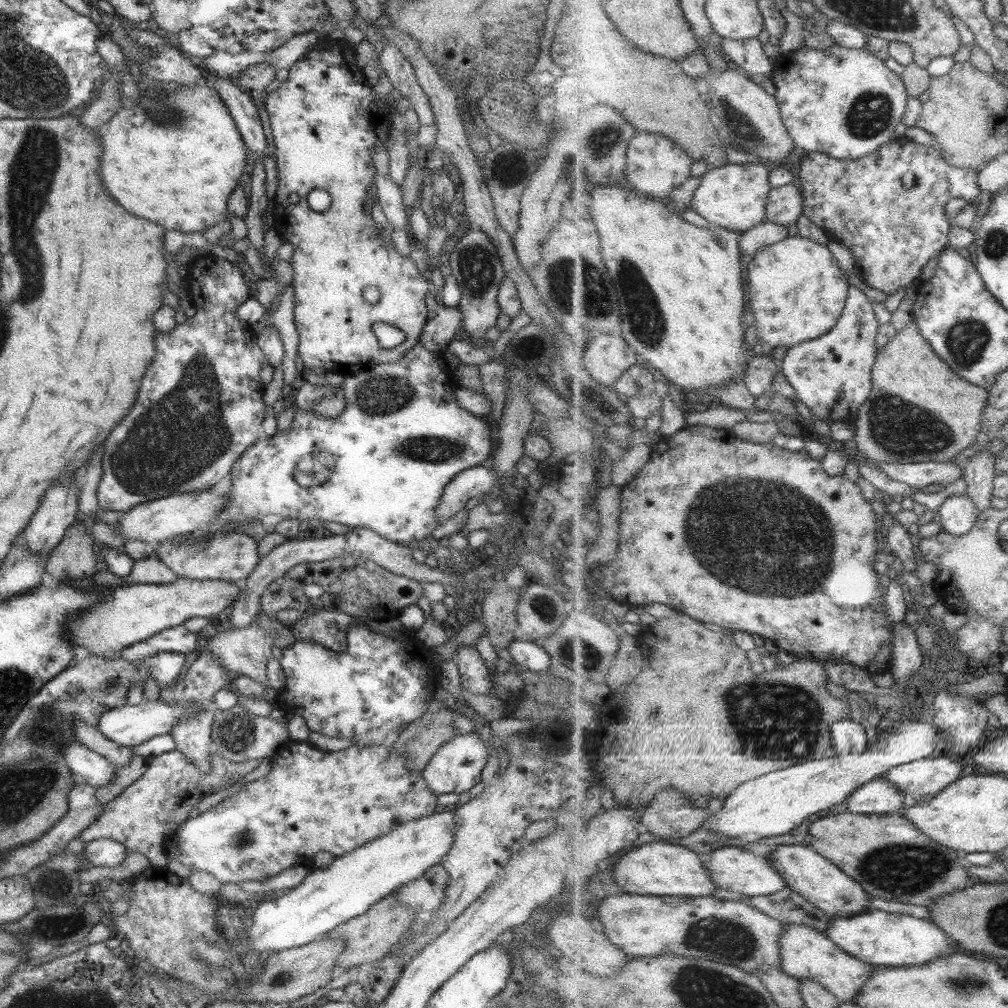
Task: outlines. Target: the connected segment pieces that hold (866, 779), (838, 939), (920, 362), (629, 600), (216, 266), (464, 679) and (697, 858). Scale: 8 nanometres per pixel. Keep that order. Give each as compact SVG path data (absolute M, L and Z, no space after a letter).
M902 720L886 732L876 731L864 751L812 760L741 784L732 796L723 799L722 809L713 812L712 820L707 824L712 831L731 838L745 838L753 834L767 838L787 834L811 815L844 803L863 784L871 783L892 767L931 757L937 746L937 734L942 731L933 725Z
M871 908L854 915L844 917L833 917L831 919L830 931L826 935L835 941L845 952L858 957L859 960L881 967L914 967L920 964L929 963L930 960L938 959L943 955L951 953L949 942L952 937L934 924L933 920L920 919L916 916L899 913L885 912Z
M913 321L883 347L879 348L873 370L874 390L855 418L858 450L869 462L945 462L970 448L981 437L983 417L990 393L988 389L965 380L934 351L930 341Z
M688 425L674 436L662 437L652 446L648 464L637 476L622 486L621 514L619 515L619 552L617 558L595 568L579 570L586 574L597 591L602 591L615 601L631 607L660 602L671 605L677 611L687 613L697 620L713 623L727 629L758 634L773 641L777 648L789 651L798 659L823 662L835 660L853 664L869 674L892 672L895 651L893 651L894 626L897 624L885 614L885 592L881 590L880 574L875 570L877 562L877 526L880 513L874 503L863 498L857 481L844 475L830 476L822 467L822 461L809 457L807 452L791 451L773 442L759 444L739 438L732 429L718 429L712 426Z
M200 255L193 259L187 266L187 275L183 278L187 288L187 296L190 304L195 307L195 314L184 323L176 323L171 331L155 334L155 346L157 346L157 354L151 362L151 366L147 366L147 372L141 380L139 392L137 392L137 400L133 404L133 408L129 410L129 414L111 430L111 434L105 440L105 454L101 454L101 480L98 484L97 504L100 510L116 510L120 514L127 512L136 504L146 503L164 496L186 493L189 491L198 491L210 489L211 486L217 484L221 478L225 478L231 472L231 466L239 459L244 450L255 444L255 441L262 436L262 420L265 417L264 404L261 400L263 384L259 381L259 370L263 366L268 365L267 357L264 352L257 346L256 333L251 329L250 324L235 318L234 310L236 306L243 305L249 297L249 288L245 284L243 275L239 268L231 262L213 255Z
M461 646L454 654L461 689L473 695L487 695L492 688L491 675L475 648Z
M649 842L622 855L610 872L625 893L643 896L709 896L722 888L710 877L709 868L703 859L704 856L683 846Z

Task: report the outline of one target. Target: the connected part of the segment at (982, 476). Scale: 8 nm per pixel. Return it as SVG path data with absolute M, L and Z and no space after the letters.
M986 451L977 452L963 464L966 490L964 494L975 501L979 510L991 508L994 496L994 480L996 472L996 456Z

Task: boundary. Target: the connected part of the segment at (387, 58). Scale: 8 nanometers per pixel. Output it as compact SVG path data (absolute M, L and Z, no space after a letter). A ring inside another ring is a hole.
M389 42L382 44L378 62L392 87L409 103L409 108L417 115L420 125L430 125L434 116L427 96L417 84L414 70L402 52Z

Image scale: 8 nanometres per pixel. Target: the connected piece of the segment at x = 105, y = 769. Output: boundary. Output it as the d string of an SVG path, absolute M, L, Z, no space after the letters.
M77 741L63 747L60 757L79 781L86 783L94 790L105 788L105 784L109 784L113 771L116 769L108 760L96 752L91 752Z

